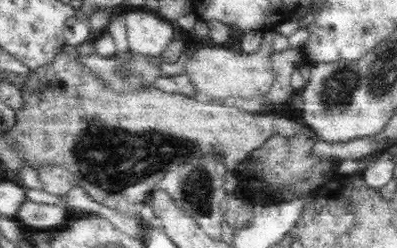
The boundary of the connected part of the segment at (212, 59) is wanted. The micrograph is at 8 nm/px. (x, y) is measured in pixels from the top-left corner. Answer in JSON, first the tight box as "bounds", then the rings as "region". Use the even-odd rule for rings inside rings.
{"bounds":[186,28,278,101],"region":[[[273,28],[264,30],[260,36],[258,47],[250,53],[239,53],[233,50],[218,47],[202,47],[197,49],[191,64],[187,66],[186,74],[190,76],[197,90],[213,96],[230,101],[231,99],[253,99],[264,96],[269,92],[269,88],[277,82],[277,72],[275,72],[275,38],[278,32]]]}

